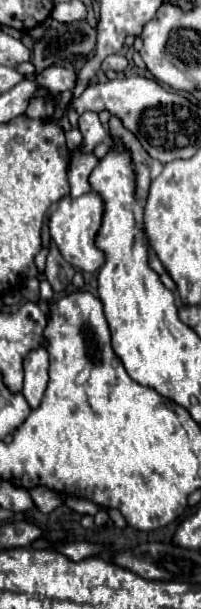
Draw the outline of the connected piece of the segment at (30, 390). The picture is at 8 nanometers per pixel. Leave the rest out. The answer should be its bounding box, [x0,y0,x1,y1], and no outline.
[23,346,49,408]

